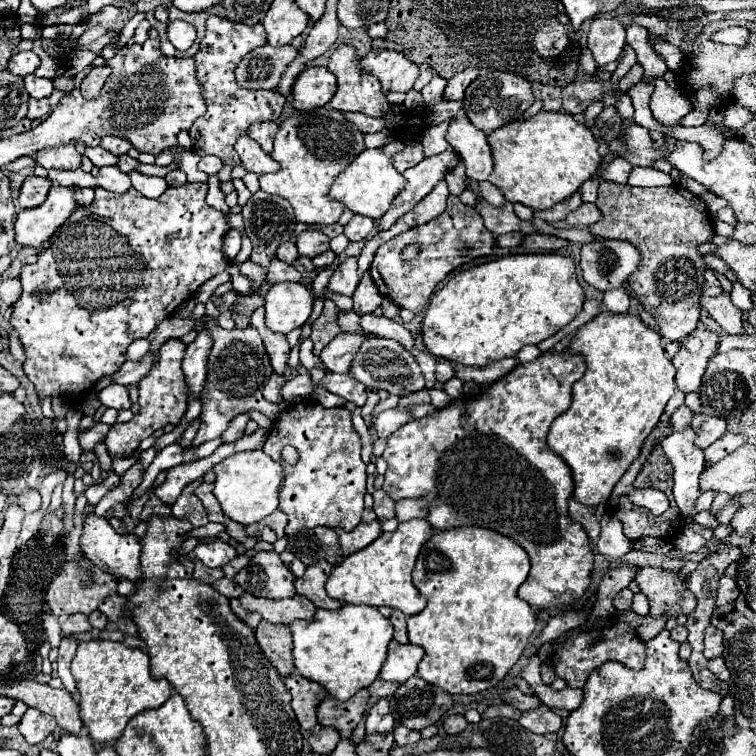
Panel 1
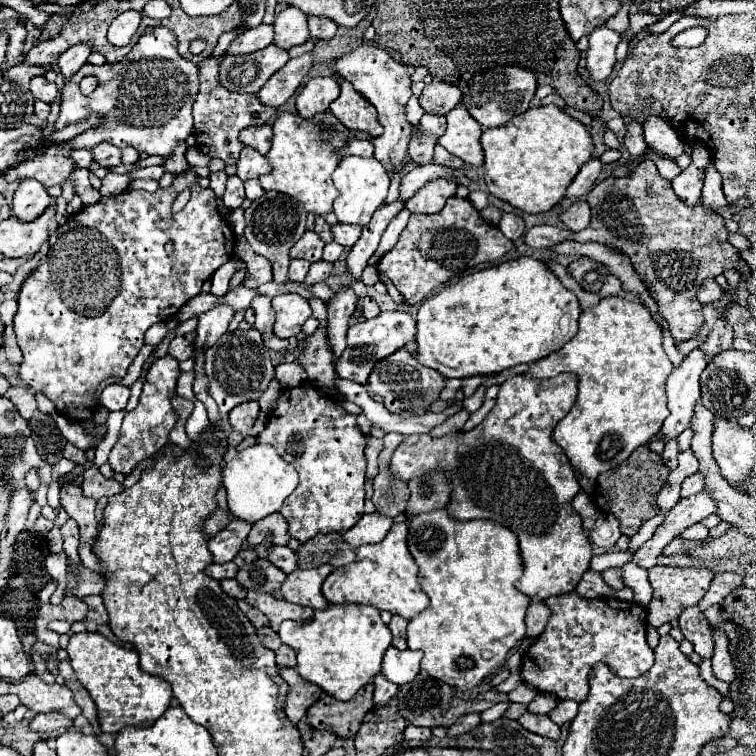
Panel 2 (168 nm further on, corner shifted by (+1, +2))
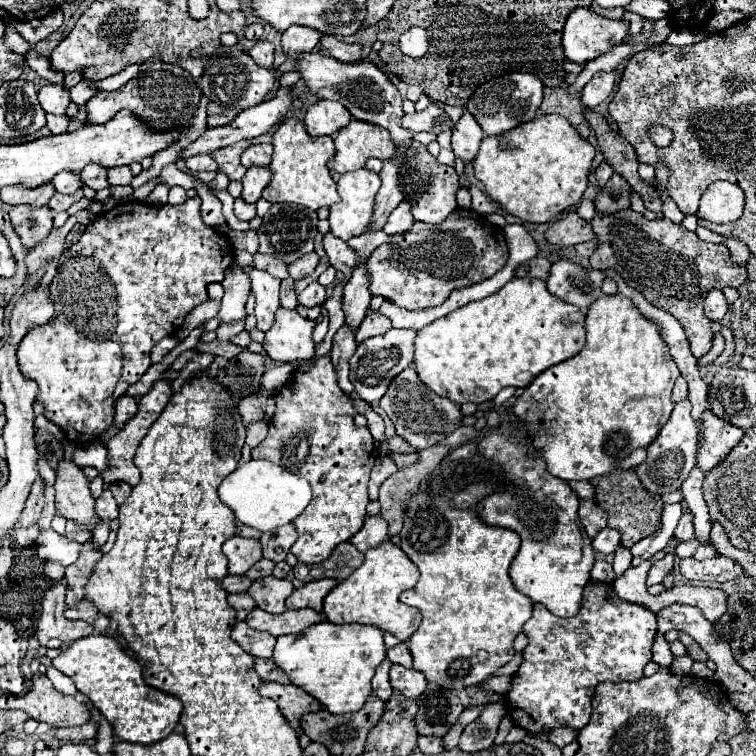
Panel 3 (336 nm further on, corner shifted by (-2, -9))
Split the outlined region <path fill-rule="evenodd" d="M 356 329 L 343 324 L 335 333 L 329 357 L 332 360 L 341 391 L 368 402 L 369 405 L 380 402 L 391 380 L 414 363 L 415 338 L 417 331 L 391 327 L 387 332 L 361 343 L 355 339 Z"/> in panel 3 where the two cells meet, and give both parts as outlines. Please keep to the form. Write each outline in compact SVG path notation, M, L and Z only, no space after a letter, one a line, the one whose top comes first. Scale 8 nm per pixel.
M343 324L335 333L329 357L332 360L341 391L353 395L354 388L350 382L350 360L357 349L356 329L350 324Z
M391 327L387 332L358 343L350 360L350 382L354 388L353 396L369 405L380 402L391 380L414 363L415 338L417 331Z

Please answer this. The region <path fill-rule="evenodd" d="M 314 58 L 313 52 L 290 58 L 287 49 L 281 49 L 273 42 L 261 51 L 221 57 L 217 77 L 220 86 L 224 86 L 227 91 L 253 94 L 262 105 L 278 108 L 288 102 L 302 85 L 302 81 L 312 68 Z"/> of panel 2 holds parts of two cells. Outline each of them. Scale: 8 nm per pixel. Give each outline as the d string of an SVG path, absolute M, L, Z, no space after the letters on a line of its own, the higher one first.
M274 42L265 47L265 49L261 49L261 51L248 54L227 55L226 57L220 58L217 72L218 81L220 86L224 86L224 89L227 89L227 91L255 95L289 60L288 50L281 49Z
M313 52L290 58L288 63L275 73L275 76L271 77L271 80L267 81L259 92L255 93L256 99L262 105L273 108L278 108L288 102L308 75L314 58Z

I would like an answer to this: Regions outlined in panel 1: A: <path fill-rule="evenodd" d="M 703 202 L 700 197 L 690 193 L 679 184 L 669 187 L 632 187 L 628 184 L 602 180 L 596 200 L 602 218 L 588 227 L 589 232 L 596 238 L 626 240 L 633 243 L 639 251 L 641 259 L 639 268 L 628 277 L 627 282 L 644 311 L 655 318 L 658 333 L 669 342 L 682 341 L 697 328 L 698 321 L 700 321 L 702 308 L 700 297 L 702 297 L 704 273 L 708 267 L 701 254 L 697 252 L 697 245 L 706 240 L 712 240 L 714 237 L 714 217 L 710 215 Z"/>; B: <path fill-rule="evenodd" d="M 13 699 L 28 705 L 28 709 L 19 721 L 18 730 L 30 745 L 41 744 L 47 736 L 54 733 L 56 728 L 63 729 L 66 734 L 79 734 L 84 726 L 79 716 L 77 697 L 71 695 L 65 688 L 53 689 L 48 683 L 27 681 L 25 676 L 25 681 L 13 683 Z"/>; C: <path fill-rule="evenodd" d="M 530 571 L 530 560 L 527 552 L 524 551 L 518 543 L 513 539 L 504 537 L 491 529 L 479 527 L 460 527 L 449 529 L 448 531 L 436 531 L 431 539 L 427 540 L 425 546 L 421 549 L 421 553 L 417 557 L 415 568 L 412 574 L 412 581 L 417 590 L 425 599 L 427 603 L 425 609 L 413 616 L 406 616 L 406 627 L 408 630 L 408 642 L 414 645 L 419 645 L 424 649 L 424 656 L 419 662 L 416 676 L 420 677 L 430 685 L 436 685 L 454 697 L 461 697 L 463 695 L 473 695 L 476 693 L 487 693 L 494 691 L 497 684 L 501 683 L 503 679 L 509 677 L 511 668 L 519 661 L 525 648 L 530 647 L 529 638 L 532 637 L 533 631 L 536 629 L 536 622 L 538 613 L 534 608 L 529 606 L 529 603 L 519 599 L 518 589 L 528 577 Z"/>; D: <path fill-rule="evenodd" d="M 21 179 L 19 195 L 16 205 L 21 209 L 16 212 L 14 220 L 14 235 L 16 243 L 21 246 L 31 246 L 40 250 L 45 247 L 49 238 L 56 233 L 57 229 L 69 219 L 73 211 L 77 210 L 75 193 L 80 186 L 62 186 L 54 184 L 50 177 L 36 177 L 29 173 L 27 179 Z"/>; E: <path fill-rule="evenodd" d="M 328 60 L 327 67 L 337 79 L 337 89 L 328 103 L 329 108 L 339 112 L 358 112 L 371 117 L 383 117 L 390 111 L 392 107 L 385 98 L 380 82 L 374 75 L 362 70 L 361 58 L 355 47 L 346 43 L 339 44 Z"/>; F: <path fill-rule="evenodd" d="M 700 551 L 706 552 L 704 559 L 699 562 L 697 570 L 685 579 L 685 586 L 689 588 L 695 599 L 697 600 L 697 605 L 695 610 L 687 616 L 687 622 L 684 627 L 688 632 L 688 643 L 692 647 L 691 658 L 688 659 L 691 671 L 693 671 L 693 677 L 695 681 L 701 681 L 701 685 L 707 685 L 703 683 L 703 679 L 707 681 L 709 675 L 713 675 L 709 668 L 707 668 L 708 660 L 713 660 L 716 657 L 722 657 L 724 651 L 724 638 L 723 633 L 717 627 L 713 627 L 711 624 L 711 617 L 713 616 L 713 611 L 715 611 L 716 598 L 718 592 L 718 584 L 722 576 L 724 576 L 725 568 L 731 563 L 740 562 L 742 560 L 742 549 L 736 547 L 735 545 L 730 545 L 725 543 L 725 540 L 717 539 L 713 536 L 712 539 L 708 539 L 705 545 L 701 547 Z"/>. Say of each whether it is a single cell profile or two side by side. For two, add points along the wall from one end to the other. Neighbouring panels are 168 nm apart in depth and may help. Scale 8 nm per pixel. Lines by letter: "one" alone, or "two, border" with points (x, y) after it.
A: one
B: two, border (28, 707), (30, 706), (40, 712), (45, 712), (54, 720), (58, 727)
C: one
D: two, border (53, 183), (42, 202), (30, 208), (21, 208)
E: one
F: two, border (709, 623), (703, 631), (703, 653), (708, 659)

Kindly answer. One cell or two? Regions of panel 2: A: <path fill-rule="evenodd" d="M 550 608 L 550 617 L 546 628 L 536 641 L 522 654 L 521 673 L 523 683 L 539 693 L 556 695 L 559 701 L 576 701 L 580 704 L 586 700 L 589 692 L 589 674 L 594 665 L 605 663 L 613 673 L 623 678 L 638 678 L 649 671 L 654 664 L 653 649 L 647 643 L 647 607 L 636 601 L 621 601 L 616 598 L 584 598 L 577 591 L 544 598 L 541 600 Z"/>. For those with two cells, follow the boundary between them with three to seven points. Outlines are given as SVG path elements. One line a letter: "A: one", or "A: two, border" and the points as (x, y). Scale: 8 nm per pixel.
A: one

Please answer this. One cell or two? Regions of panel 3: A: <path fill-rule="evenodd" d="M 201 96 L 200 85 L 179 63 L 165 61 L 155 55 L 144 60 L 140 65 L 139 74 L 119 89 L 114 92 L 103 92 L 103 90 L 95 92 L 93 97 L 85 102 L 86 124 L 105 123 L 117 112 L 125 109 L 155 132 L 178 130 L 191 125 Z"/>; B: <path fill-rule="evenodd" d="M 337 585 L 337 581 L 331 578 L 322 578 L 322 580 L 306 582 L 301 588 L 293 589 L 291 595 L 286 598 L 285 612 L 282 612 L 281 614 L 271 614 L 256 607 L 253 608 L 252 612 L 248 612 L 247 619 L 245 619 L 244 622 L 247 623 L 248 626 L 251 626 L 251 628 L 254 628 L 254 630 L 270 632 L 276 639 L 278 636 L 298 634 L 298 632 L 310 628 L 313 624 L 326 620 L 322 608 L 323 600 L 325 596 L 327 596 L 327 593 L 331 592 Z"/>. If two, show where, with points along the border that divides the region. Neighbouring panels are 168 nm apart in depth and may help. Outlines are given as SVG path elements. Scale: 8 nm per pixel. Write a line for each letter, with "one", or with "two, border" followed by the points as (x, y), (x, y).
A: one
B: two, border (286, 609), (311, 607), (322, 613)

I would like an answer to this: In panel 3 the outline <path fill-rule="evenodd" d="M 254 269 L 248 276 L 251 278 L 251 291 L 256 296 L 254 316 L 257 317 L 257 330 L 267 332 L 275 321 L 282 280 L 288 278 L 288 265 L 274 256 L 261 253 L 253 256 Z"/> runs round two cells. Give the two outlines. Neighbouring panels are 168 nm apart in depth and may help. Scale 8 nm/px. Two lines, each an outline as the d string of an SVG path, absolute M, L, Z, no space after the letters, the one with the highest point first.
M261 253L254 254L253 265L256 270L263 270L279 281L288 278L288 265L283 261L276 259L274 256L264 255Z
M250 270L251 291L256 296L254 316L257 317L257 330L267 332L275 321L278 308L281 282L263 270Z

